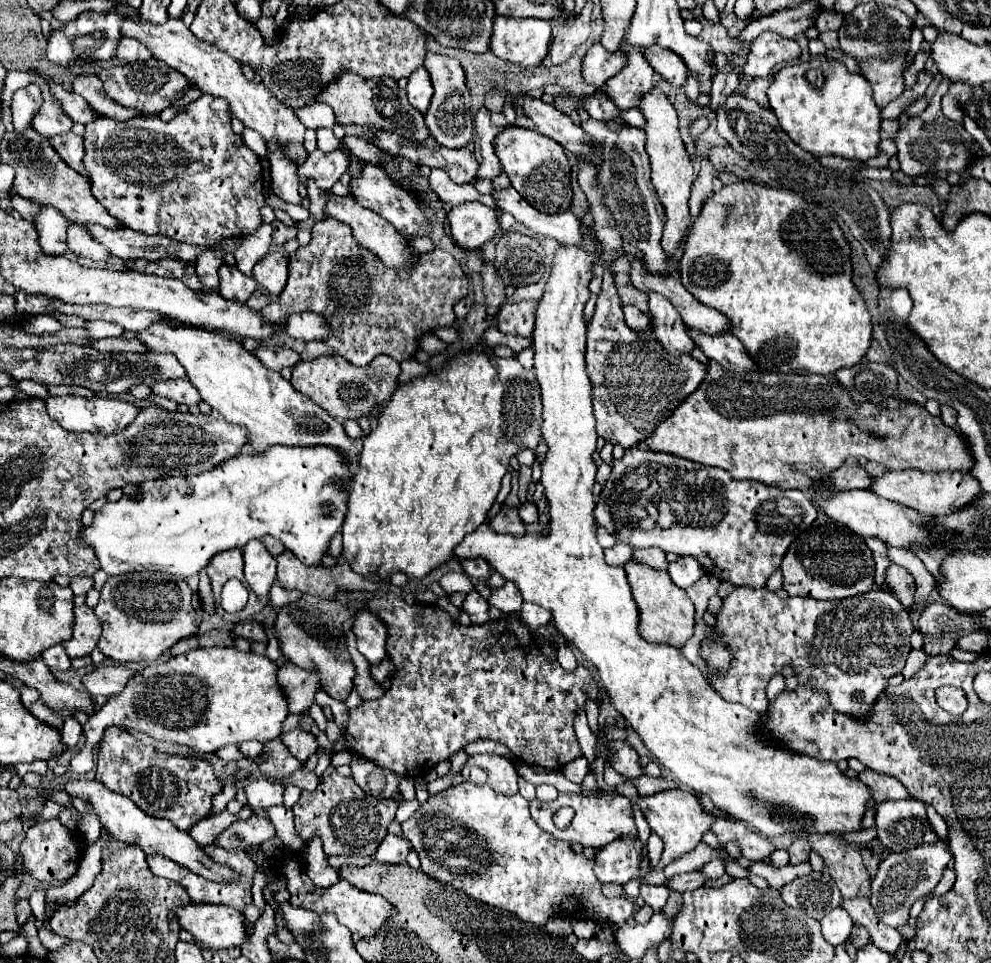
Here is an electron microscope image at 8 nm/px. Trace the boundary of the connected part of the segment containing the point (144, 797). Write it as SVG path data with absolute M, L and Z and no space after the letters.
M118 726L104 730L96 760L96 780L110 790L128 796L142 812L150 812L154 818L166 818L186 832L198 820L210 816L212 796L222 790L220 778L206 760L160 752Z

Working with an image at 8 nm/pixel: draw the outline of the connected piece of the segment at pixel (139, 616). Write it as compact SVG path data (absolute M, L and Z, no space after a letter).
M132 572L110 576L94 608L102 620L98 650L116 662L154 662L178 640L198 634L202 606L182 578L162 572Z

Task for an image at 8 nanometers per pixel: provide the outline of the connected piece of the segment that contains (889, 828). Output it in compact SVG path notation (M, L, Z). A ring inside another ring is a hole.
M914 798L880 802L874 808L876 838L890 850L902 852L920 844L936 844L938 836L926 820L926 806Z

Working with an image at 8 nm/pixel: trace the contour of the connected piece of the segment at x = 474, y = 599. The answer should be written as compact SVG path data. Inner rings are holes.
M472 590L472 592L466 596L462 608L468 610L472 624L482 624L482 622L490 620L490 616L488 616L490 604L488 604L488 600L486 600L484 596L480 596L476 590Z

